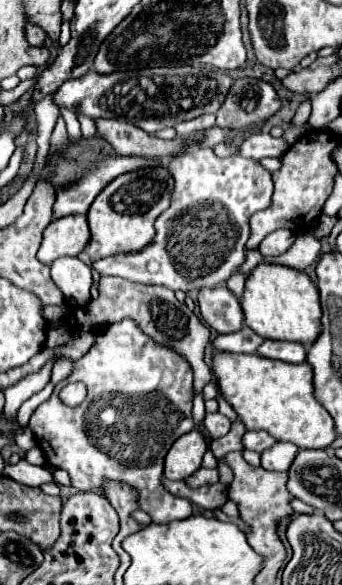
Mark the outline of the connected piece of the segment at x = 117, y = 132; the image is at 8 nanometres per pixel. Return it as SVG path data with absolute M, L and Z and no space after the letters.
M97 119L97 131L113 145L113 149L119 155L131 155L131 157L175 157L175 149L179 149L181 139L157 139L155 135L145 133L143 129L121 123L121 121L107 121Z

